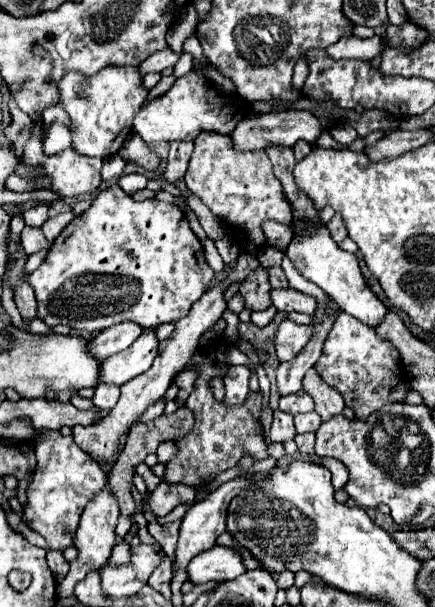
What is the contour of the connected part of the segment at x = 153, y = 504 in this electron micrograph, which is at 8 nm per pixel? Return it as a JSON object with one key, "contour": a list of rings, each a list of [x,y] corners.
{"contour":[[[134,476],[134,486],[142,496],[142,510],[144,512],[152,512],[158,516],[166,516],[170,510],[174,510],[178,504],[182,502],[194,502],[196,498],[196,490],[186,486],[186,484],[168,484],[168,482],[160,482],[160,486],[156,490],[150,492],[150,498],[146,500],[146,484],[140,476]]]}

